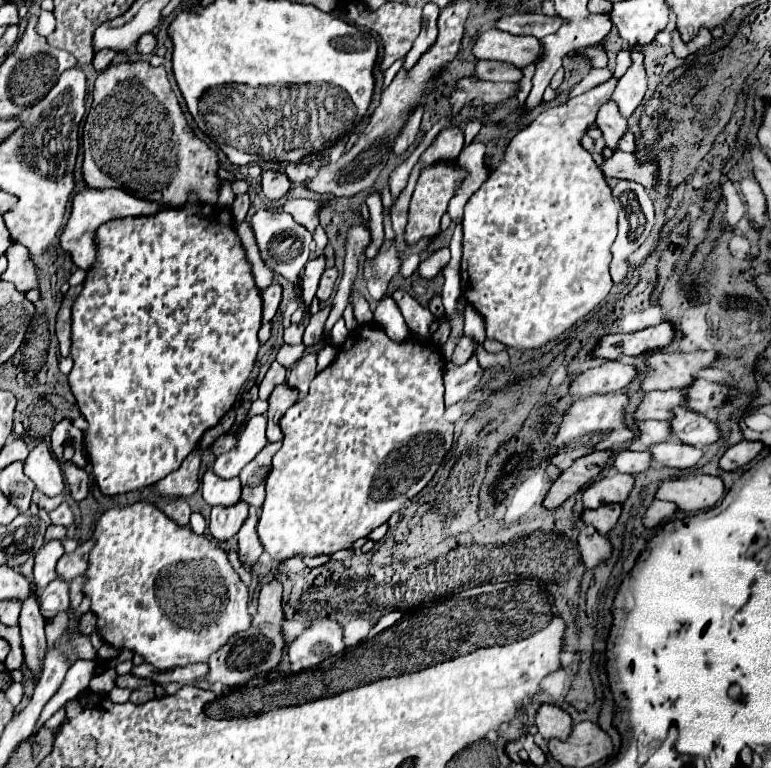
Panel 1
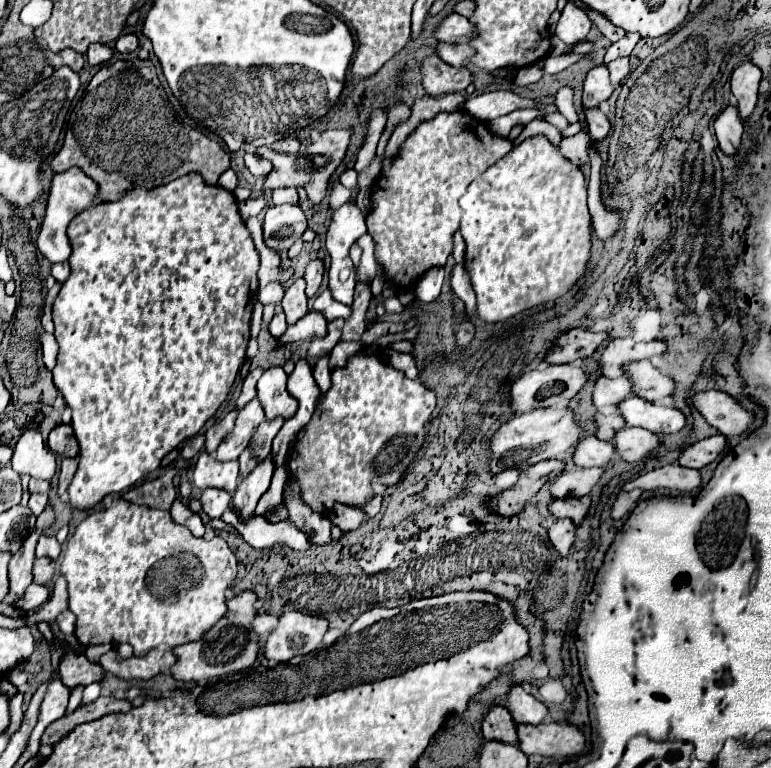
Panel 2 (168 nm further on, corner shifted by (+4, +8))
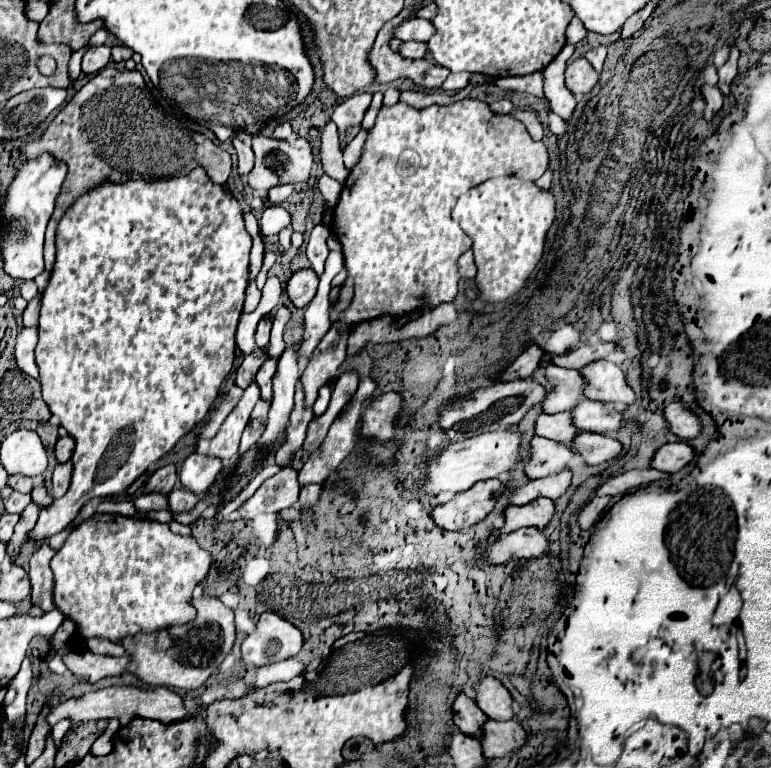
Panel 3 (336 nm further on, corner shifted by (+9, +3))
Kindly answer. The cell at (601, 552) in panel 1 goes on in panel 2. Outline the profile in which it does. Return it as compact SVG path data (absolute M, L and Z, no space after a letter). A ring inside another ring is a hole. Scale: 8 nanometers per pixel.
M556 519L548 529L548 541L560 555L568 555L574 543L574 523L570 519Z

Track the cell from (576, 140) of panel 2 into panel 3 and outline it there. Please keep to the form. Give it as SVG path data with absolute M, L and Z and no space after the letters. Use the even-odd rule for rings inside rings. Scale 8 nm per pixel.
M465 98L463 102L455 102L451 106L437 106L435 104L435 106L423 108L423 110L413 110L411 106L407 106L403 102L397 102L391 108L383 106L377 120L375 120L375 126L369 130L369 138L367 138L367 144L365 144L365 154L359 160L359 164L351 170L351 174L349 174L345 186L343 186L339 204L335 206L333 230L335 230L337 238L343 244L343 258L345 258L345 266L349 270L349 278L341 286L337 302L333 302L331 308L329 308L331 310L331 322L337 320L339 328L345 328L345 326L351 326L351 324L357 324L357 322L363 322L363 320L371 320L371 318L379 318L379 316L385 316L385 314L399 316L401 322L403 322L405 316L409 316L411 312L417 312L423 306L435 306L439 302L451 302L457 294L457 280L459 280L457 258L465 250L471 248L471 238L467 238L467 234L451 218L451 208L453 208L455 200L459 198L459 194L467 192L471 186L477 186L479 182L485 182L485 180L489 180L493 176L501 176L501 174L517 174L517 176L527 178L527 180L537 180L539 176L543 176L543 172L547 168L549 168L549 150L547 150L547 146L543 142L535 142L527 134L527 130L521 122L513 120L509 114L499 116L499 114L491 112L489 104L485 104L481 100Z

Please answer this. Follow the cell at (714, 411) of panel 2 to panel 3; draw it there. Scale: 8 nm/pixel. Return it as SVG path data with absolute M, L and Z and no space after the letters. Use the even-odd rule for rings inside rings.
M671 402L665 408L665 418L671 424L671 432L679 438L697 438L703 432L701 418L683 402Z

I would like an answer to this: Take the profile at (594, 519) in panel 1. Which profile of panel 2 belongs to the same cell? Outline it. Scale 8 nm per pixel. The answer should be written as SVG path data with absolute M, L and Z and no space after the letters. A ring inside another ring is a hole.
M564 497L564 499L552 499L548 509L554 517L568 517L572 519L572 523L578 525L588 513L588 507L590 497Z

